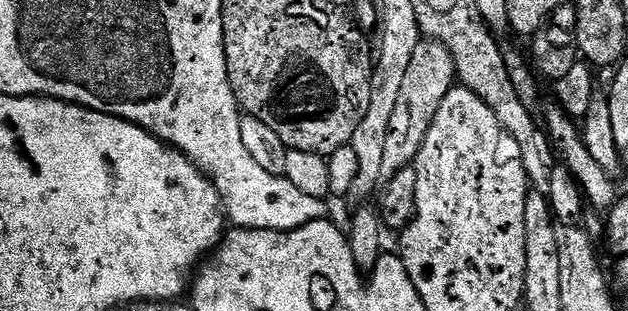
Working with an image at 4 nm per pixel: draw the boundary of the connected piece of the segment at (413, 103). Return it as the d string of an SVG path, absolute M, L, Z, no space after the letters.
M422 38L415 45L415 53L411 53L411 63L403 73L403 85L399 85L395 109L391 109L391 121L383 141L382 176L393 175L401 166L408 166L416 160L443 97L447 97L454 86L453 58L448 47L440 39Z

